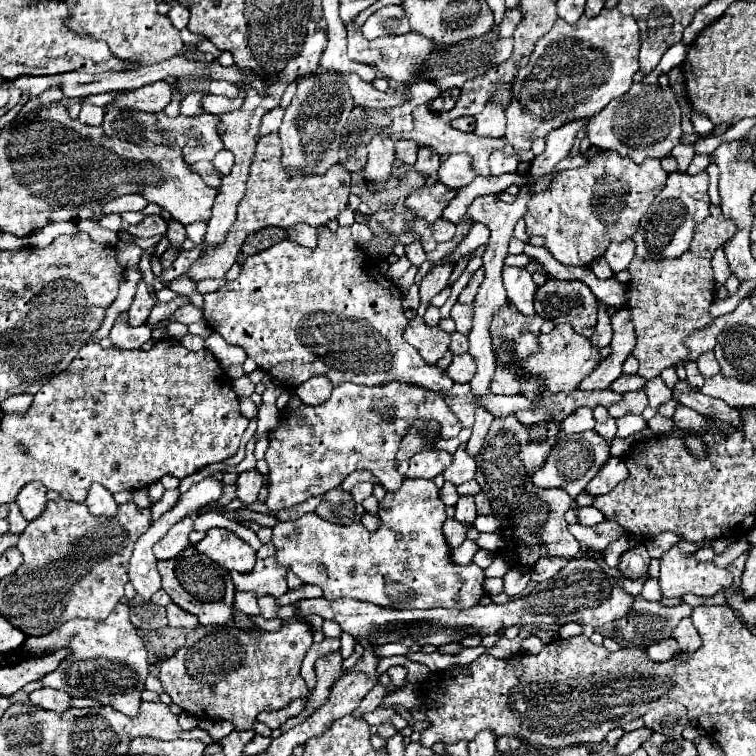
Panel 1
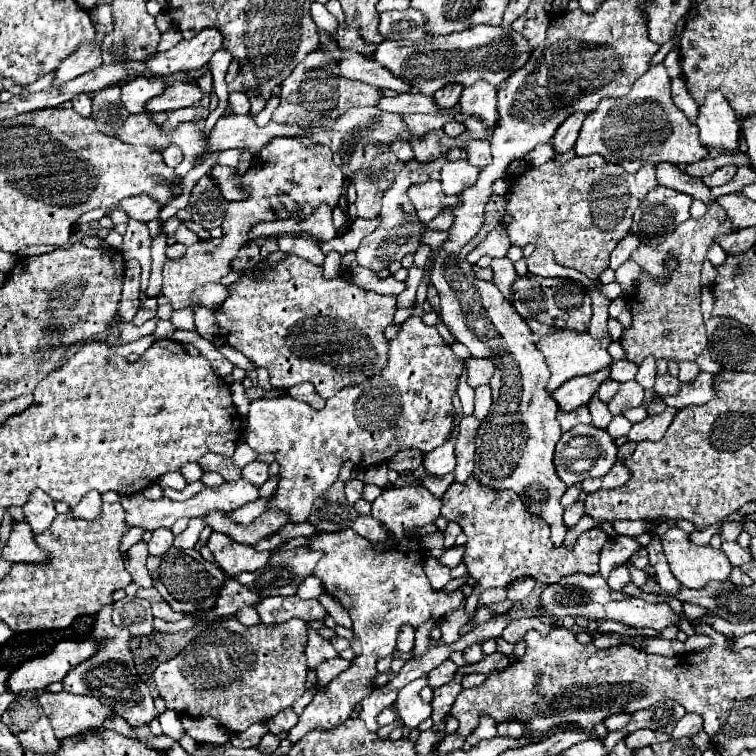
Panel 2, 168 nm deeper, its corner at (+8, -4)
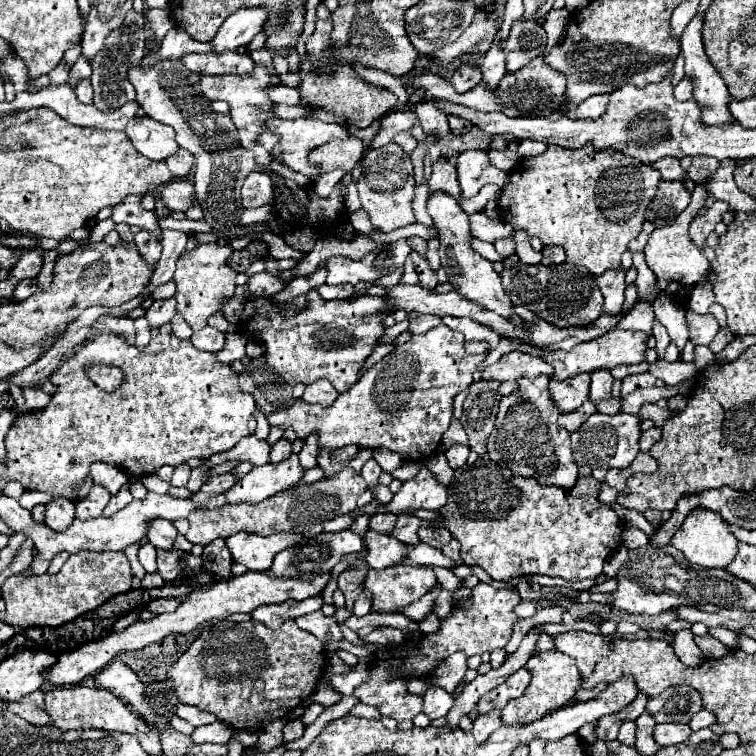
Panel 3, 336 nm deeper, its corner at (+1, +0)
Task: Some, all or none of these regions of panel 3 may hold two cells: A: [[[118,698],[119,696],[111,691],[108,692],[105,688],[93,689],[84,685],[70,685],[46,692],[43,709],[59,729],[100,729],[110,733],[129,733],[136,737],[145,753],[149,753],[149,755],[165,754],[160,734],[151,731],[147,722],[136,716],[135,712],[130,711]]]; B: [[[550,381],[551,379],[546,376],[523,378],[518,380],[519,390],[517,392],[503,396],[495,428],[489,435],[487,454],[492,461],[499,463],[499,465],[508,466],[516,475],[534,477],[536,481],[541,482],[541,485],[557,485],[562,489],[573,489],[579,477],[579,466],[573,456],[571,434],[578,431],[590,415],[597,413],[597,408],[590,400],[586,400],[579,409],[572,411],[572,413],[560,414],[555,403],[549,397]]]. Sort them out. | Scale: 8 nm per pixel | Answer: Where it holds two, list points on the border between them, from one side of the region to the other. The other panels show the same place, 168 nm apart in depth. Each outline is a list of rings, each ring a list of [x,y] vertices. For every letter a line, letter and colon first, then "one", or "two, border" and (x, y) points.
A: one
B: two, border (560, 414), (556, 422), (570, 434)

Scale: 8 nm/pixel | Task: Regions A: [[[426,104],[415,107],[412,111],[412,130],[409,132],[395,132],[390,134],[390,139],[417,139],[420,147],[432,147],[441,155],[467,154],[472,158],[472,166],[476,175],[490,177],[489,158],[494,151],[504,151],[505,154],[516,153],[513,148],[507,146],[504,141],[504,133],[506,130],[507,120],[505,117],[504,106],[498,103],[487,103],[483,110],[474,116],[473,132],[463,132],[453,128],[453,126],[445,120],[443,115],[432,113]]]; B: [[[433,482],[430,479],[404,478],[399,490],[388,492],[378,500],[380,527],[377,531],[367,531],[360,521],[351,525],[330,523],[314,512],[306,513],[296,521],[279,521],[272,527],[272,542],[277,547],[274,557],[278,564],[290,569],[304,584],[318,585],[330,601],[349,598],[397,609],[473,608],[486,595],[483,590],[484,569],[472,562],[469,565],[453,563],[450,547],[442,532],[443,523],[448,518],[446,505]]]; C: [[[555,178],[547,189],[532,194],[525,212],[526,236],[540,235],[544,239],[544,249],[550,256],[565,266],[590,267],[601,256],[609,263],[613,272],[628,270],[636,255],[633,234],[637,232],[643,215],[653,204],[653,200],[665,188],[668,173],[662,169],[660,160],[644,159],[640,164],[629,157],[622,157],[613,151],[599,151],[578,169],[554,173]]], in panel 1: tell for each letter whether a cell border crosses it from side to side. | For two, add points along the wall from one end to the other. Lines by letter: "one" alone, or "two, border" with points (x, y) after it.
A: two, border (472, 132), (479, 136), (503, 138)
B: one
C: two, border (632, 238), (614, 241), (605, 250), (604, 255)

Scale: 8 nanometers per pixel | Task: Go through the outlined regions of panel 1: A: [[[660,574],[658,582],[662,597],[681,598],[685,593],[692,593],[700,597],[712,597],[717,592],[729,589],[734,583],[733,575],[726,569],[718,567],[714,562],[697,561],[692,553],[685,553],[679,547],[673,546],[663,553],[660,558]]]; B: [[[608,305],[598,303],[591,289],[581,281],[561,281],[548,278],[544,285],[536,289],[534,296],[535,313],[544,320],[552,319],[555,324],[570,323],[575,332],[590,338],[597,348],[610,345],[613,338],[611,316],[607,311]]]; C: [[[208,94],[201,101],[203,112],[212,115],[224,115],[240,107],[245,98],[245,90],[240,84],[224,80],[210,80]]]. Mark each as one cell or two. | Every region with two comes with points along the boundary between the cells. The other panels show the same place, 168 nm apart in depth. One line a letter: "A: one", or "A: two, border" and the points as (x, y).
A: one
B: two, border (600, 304), (597, 307), (597, 318), (591, 337)
C: two, border (241, 87), (235, 97), (208, 94)

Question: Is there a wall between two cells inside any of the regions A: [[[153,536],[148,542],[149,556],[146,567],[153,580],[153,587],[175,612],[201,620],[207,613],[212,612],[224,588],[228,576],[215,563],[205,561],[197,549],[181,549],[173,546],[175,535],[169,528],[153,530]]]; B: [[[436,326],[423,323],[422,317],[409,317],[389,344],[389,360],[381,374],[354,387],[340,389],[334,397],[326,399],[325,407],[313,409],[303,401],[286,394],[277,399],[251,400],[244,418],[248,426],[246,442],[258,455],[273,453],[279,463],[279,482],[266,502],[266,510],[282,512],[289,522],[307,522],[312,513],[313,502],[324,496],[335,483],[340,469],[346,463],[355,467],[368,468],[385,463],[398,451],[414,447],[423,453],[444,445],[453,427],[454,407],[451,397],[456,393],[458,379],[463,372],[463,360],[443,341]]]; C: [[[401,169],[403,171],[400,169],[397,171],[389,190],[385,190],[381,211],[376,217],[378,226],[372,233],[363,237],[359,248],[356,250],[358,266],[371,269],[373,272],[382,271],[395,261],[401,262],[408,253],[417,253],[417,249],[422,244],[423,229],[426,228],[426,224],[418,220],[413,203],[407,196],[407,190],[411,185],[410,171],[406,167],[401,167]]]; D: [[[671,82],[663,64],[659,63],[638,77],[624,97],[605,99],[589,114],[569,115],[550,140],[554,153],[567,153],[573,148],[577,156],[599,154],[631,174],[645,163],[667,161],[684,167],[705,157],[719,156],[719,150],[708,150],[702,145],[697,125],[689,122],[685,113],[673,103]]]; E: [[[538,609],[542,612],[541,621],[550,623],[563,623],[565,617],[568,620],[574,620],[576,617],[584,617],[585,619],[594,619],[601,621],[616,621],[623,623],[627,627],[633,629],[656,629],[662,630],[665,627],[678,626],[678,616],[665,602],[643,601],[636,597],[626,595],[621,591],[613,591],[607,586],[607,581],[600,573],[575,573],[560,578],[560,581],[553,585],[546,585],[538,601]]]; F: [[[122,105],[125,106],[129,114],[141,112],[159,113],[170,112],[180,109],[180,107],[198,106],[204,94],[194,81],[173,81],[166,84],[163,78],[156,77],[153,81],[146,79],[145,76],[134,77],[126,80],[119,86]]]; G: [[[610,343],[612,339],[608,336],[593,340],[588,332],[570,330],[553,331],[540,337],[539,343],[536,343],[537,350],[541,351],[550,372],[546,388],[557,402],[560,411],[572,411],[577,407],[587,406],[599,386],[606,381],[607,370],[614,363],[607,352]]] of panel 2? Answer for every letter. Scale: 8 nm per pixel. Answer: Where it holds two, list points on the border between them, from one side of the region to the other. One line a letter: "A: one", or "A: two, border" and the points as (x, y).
A: two, border (172, 547), (161, 556), (149, 556)
B: one
C: one
D: two, border (586, 114), (582, 120), (573, 147)
E: one
F: two, border (166, 84), (159, 93), (144, 105), (147, 110)
G: two, border (606, 371), (601, 369), (593, 373), (571, 377), (552, 394)

